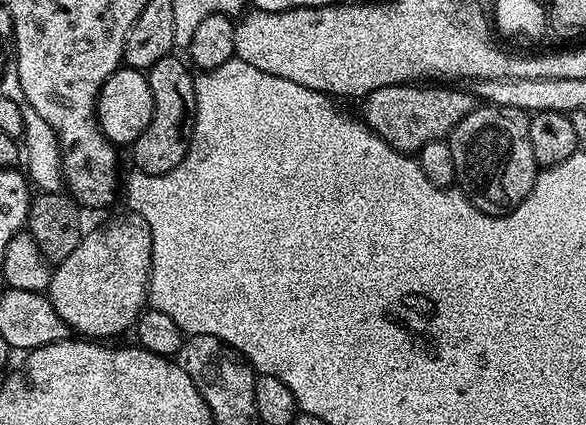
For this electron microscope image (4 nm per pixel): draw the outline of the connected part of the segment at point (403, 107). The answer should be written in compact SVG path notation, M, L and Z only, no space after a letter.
M392 84L391 86L387 86L386 88L380 88L379 90L375 90L372 94L367 97L364 97L363 104L365 104L365 113L363 113L363 119L366 124L369 125L370 128L373 129L374 132L377 132L386 142L388 142L395 150L399 150L400 152L406 154L417 154L420 153L420 150L423 146L427 146L427 142L431 142L432 140L444 140L448 137L449 133L452 132L453 127L457 125L460 120L464 118L467 114L471 114L475 107L475 97L472 91L465 90L463 92L461 89L453 86L451 88L421 88L425 86L414 86L413 84Z

